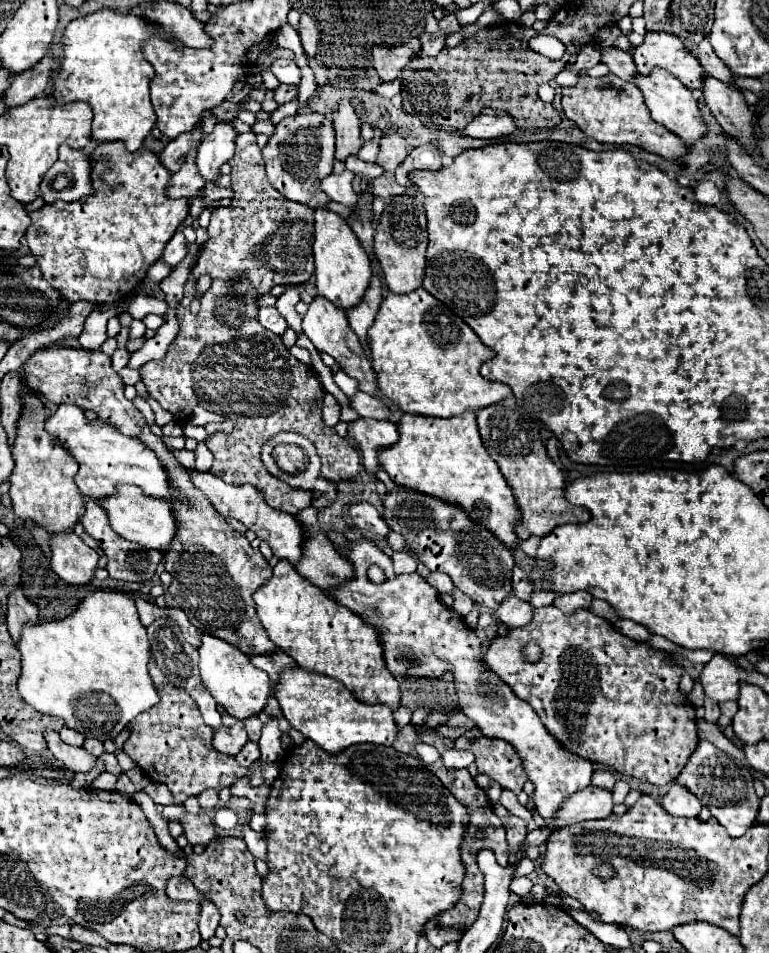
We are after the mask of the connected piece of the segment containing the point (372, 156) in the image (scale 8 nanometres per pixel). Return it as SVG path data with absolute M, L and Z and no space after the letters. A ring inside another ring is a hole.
M373 129L374 137L371 141L365 142L362 149L358 152L358 157L363 161L375 162L379 151L379 139L383 136L380 129ZM365 148L365 149L364 149Z

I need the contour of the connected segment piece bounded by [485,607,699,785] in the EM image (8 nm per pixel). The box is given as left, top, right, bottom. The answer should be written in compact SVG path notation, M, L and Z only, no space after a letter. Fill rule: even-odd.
M541 607L535 611L529 625L509 629L507 637L495 637L485 653L485 663L519 699L527 701L537 711L541 723L563 747L591 763L609 765L617 769L617 773L639 777L653 785L667 785L681 773L699 737L695 707L689 703L687 695L679 691L683 667L667 663L665 657L667 653L655 651L649 643L639 643L621 635L609 621L591 611L579 609L573 615L565 615L557 607ZM529 641L537 641L543 649L543 659L539 663L527 663L521 655L523 645Z

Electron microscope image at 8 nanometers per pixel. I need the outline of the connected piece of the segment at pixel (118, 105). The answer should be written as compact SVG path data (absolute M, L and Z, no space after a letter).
M113 9L95 11L65 27L61 37L61 67L59 75L53 77L53 97L63 105L73 101L85 101L91 105L95 115L91 131L93 141L123 141L127 151L137 151L155 127L155 111L149 97L153 67L143 59L141 45L157 35L169 39L165 31L157 31L157 27L141 17L133 13L117 13Z

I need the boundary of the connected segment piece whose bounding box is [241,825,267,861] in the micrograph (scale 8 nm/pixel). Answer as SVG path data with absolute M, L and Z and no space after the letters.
M243 825L241 835L243 835L243 839L245 839L249 851L251 851L255 857L259 857L259 859L265 861L265 857L267 857L267 843L265 843L265 837L263 837L261 833L251 831L249 825Z

